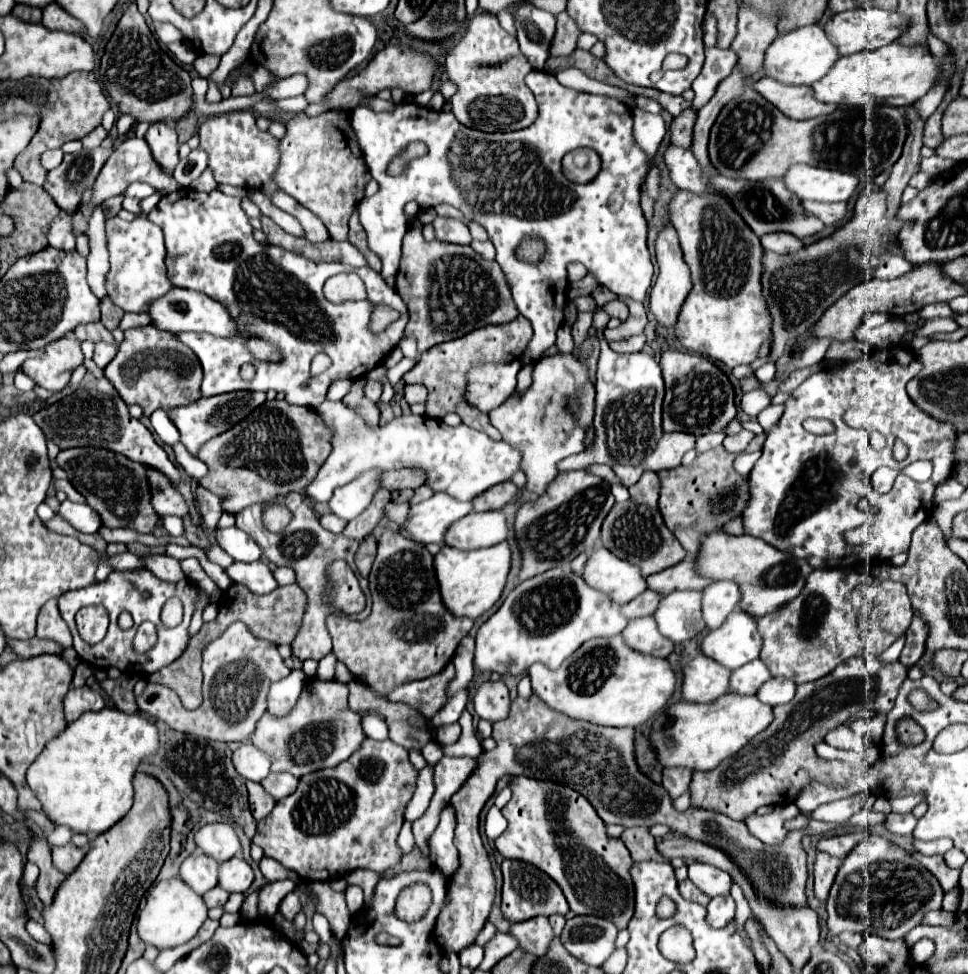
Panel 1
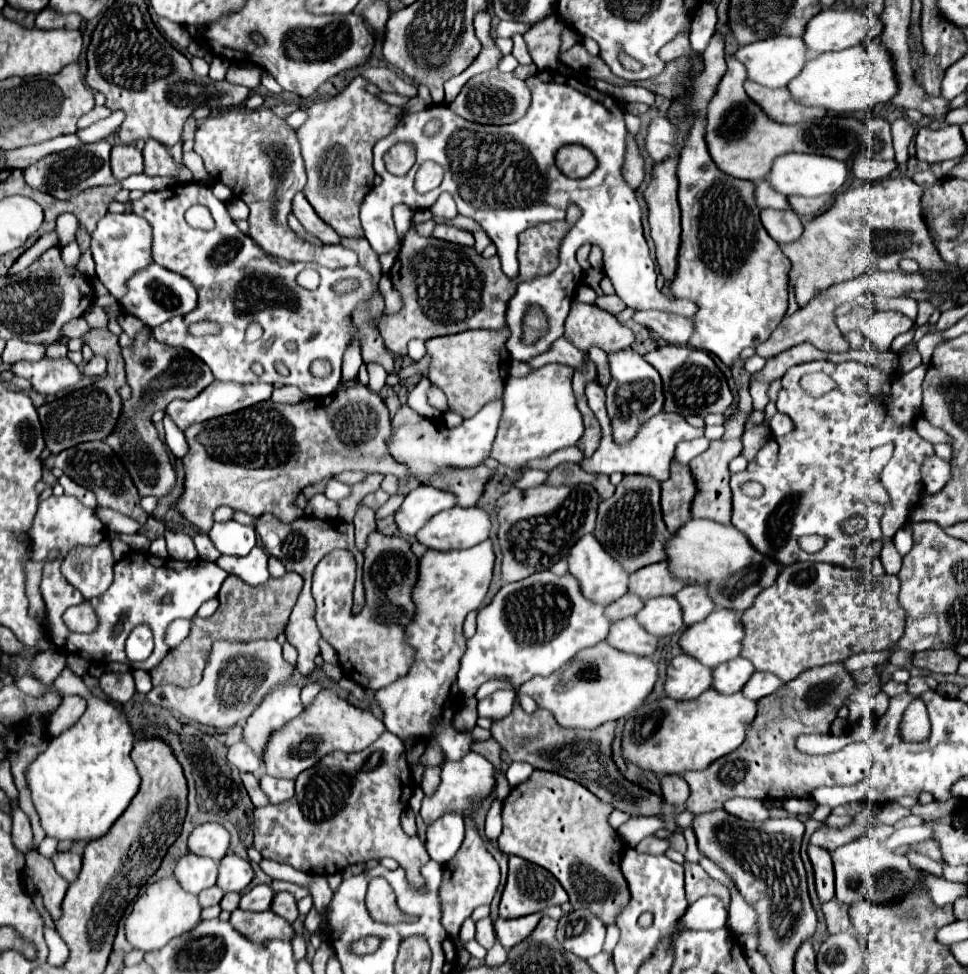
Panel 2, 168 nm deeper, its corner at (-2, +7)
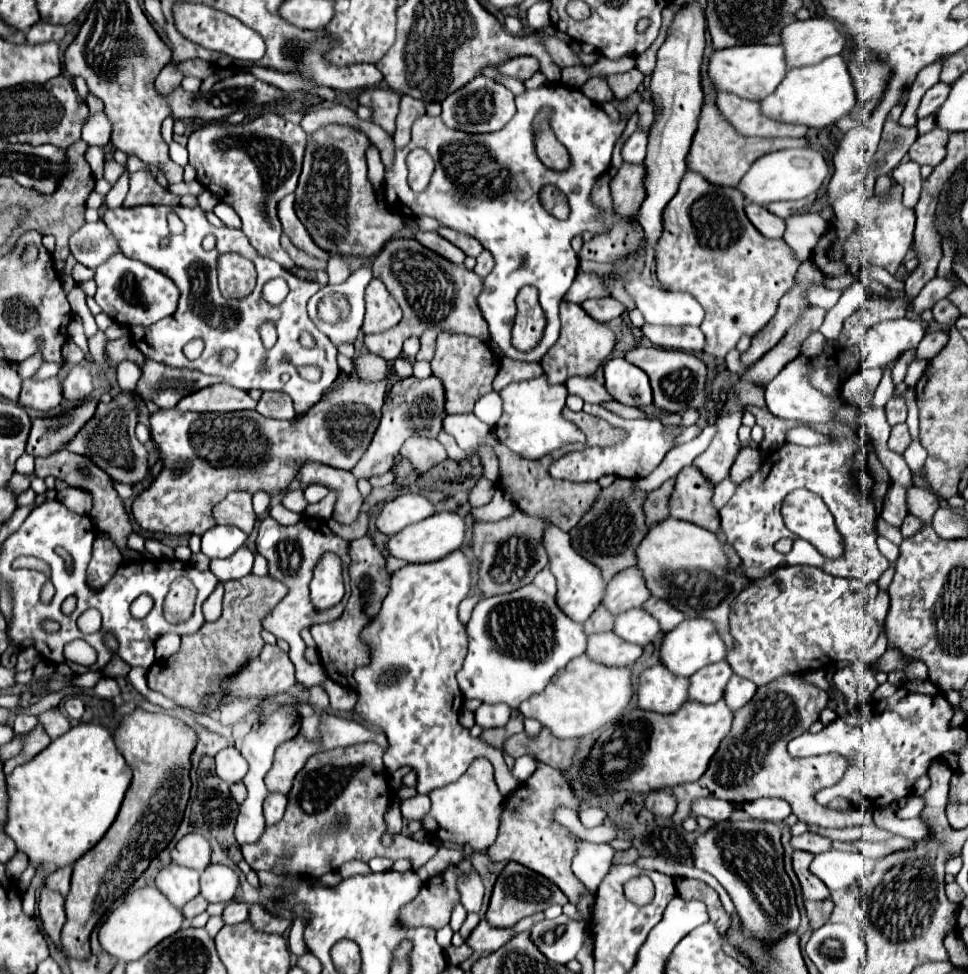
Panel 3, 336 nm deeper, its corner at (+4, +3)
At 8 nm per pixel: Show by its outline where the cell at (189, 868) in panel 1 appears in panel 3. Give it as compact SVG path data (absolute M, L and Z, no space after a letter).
M169 864L157 874L155 886L159 888L159 892L163 892L165 898L171 900L175 908L183 908L183 904L199 894L199 872L185 866Z

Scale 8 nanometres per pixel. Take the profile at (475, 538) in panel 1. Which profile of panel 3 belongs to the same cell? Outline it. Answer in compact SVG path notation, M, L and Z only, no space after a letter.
M437 512L417 524L409 524L409 528L403 528L401 532L393 534L385 548L389 552L389 556L395 556L399 560L405 560L405 562L435 562L435 560L441 560L443 556L451 554L453 550L459 550L461 544L463 544L463 536L465 536L465 524L463 524L463 518L453 514L453 512Z

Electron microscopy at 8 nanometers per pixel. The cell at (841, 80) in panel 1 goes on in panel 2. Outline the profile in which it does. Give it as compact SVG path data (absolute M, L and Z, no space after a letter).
M879 40L855 48L825 52L811 58L803 72L787 84L793 98L807 106L825 106L833 112L869 110L875 104L885 104L899 92L899 78L895 74L895 58Z

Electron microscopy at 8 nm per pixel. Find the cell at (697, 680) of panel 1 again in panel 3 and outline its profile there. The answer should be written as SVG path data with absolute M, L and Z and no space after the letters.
M655 664L639 676L637 706L661 714L677 712L687 702L687 688L687 678L671 674L663 664Z

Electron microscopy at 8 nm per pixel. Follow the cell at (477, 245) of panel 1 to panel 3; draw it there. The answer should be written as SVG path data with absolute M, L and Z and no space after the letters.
M483 250L483 252L477 256L477 266L475 266L473 270L477 270L481 278L485 278L485 276L493 270L493 256L491 256L487 250Z

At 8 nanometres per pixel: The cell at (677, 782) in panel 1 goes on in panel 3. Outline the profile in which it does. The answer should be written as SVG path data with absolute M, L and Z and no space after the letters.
M657 790L645 796L645 808L649 808L649 812L653 812L655 816L665 816L671 818L675 814L677 802L671 796L671 792L667 790Z

